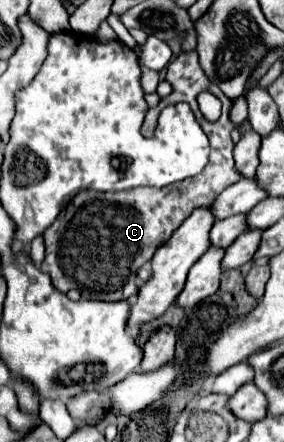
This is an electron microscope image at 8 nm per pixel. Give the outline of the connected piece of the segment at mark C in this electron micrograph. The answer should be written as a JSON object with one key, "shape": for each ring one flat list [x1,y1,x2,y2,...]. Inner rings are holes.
{"shape":[[196,51,180,53,174,61,170,61,166,71,166,81,172,83,172,93,166,99,148,110,141,133,151,138,157,127,160,112,168,103,186,101,206,137,210,139,210,161,196,177,182,181,180,185,170,185,164,189,128,189,120,193,96,193,92,189,80,191,56,217,56,221,44,233,46,243,46,259,42,261,42,271,52,277,52,285,66,293,70,289,80,289,84,299,100,299,100,301,126,301,136,295,136,271,152,259,152,253,158,245,170,239,170,235,180,227,180,223,196,209,204,205,212,205,212,201,226,189,228,185,240,179,234,169,232,149,234,143,230,133,236,129,236,123,230,119,232,101,206,77,202,67,198,65],[202,91,214,93,222,101,222,117,216,123,210,123,202,117,196,95]]}

